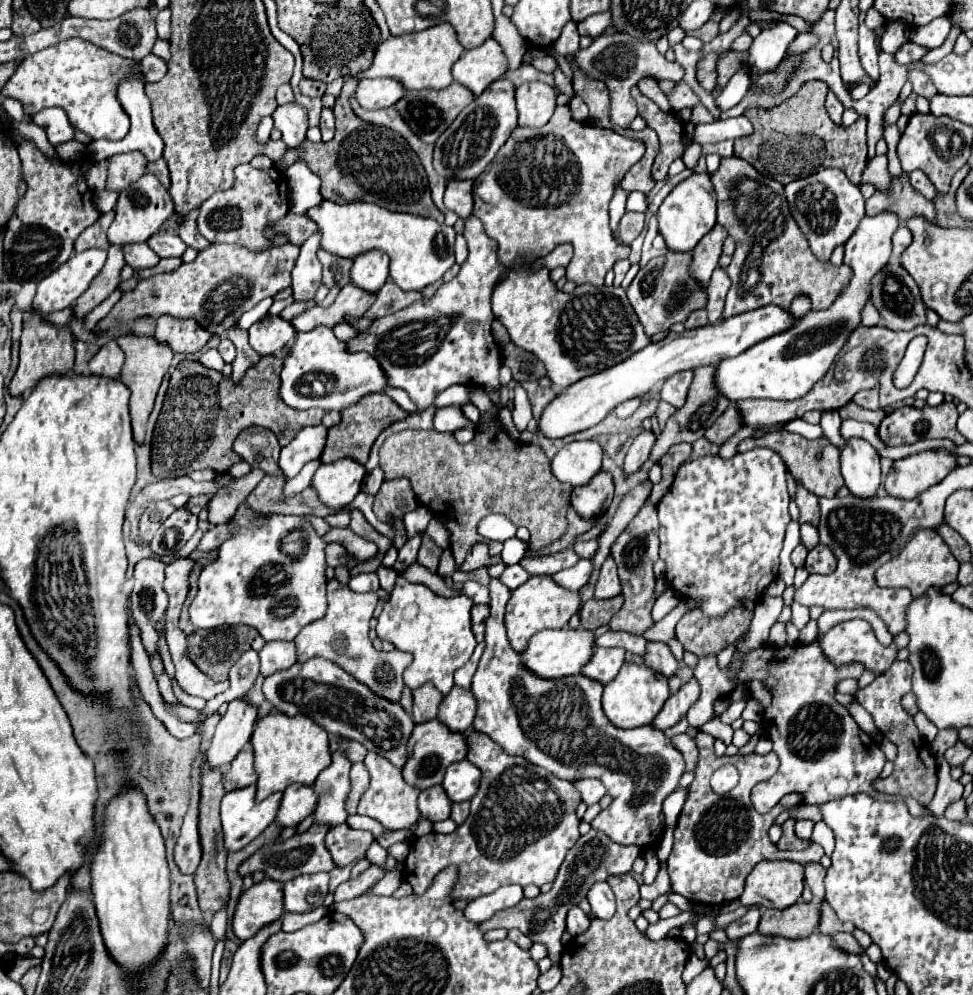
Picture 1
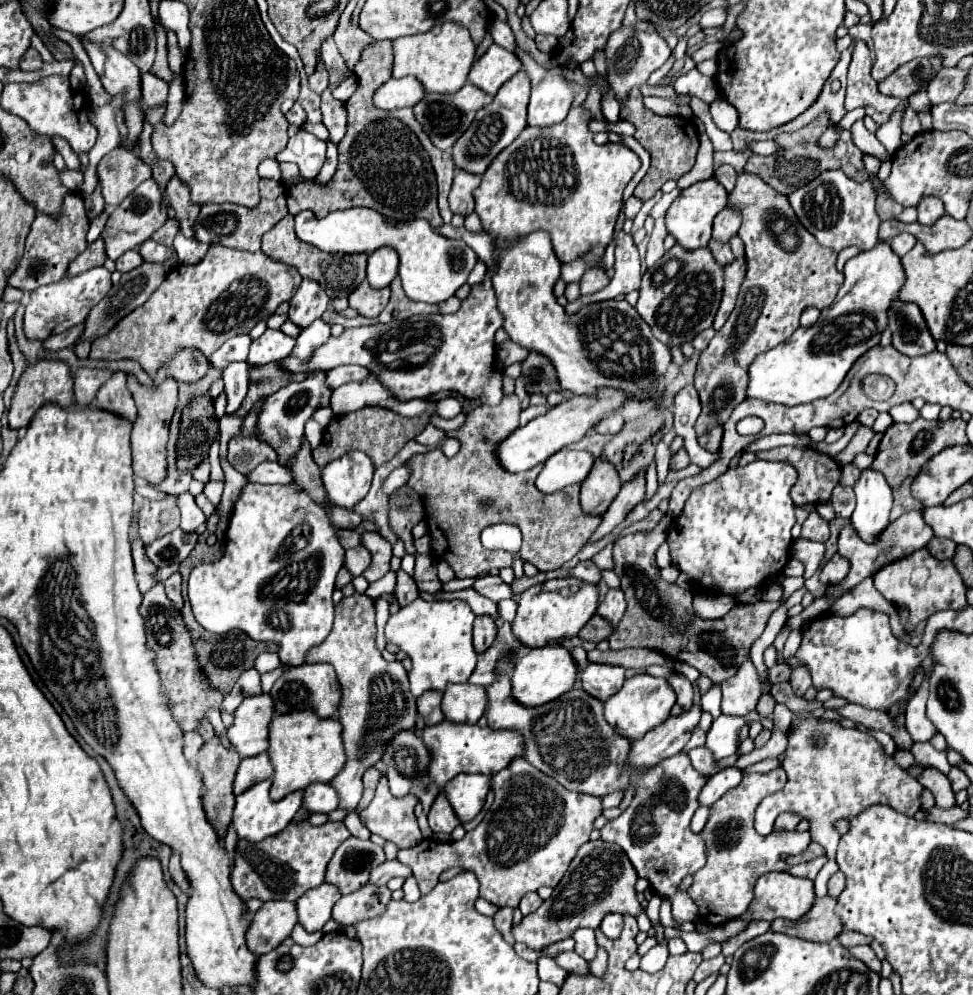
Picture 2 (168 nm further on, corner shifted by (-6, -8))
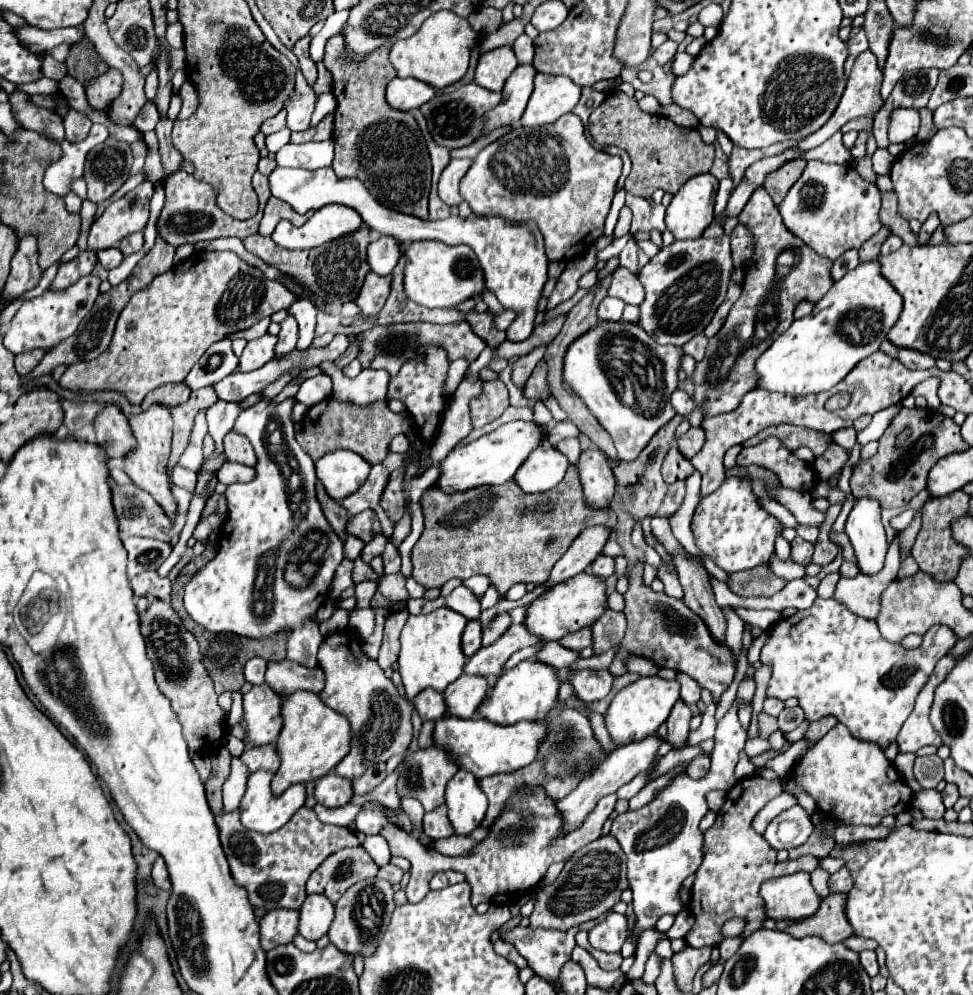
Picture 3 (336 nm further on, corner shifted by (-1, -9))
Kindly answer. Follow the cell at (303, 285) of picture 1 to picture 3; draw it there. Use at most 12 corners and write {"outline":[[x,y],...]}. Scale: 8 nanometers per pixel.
{"outline":[[288,316],[278,334],[274,358],[296,350],[298,324]]}

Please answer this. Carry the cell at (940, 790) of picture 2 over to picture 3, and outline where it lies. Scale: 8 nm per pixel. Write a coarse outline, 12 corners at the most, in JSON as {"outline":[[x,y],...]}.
{"outline":[[898,754],[894,768],[906,780],[914,778],[914,754]]}

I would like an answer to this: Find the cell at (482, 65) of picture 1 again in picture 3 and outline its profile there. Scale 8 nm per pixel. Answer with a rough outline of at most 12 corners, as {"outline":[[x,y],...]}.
{"outline":[[510,46],[480,56],[474,82],[502,92],[518,60]]}

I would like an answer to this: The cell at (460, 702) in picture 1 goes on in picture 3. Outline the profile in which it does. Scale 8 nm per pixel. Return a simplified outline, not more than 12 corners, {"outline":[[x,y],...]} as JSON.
{"outline":[[462,674],[446,688],[452,716],[472,718],[488,692],[486,678]]}

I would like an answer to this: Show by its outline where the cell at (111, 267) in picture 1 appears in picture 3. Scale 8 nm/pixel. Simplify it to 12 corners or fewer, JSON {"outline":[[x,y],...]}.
{"outline":[[44,350],[18,354],[14,362],[16,372],[26,376],[36,368]]}

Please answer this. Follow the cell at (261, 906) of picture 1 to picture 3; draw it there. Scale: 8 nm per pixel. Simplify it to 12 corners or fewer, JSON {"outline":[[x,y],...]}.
{"outline":[[270,910],[260,920],[262,948],[290,944],[298,910]]}

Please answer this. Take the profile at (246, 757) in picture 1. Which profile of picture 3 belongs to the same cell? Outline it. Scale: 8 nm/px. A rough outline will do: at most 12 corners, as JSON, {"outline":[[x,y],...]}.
{"outline":[[274,744],[244,750],[240,760],[250,772],[260,768],[276,772]]}

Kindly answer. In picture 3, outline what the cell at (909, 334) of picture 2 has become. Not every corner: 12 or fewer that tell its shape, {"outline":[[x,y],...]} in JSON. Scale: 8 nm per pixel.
{"outline":[[900,348],[900,362],[910,370],[934,366],[934,358]]}

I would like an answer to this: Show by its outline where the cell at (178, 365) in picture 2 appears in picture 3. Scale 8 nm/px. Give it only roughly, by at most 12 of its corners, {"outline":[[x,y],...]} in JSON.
{"outline":[[182,382],[164,384],[142,400],[142,410],[152,404],[174,408],[186,402],[190,388]]}

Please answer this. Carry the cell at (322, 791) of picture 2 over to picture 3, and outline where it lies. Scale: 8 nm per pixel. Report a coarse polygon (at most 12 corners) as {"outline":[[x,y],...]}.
{"outline":[[334,772],[322,776],[314,796],[326,808],[338,808],[354,796],[352,782]]}

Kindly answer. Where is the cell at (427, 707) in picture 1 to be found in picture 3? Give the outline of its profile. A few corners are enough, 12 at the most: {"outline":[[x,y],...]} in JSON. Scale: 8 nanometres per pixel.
{"outline":[[422,690],[414,698],[422,720],[442,718],[446,704],[436,690]]}

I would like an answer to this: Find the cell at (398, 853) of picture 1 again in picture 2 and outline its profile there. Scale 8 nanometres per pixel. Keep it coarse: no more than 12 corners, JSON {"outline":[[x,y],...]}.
{"outline":[[387,777],[359,817],[371,833],[407,849],[423,841],[415,795],[393,797]]}

